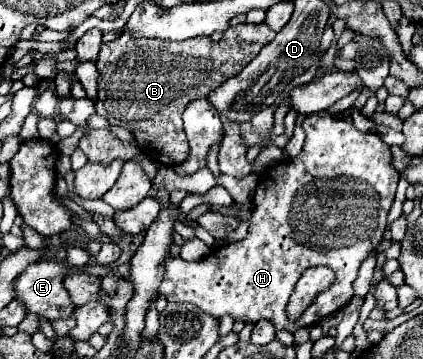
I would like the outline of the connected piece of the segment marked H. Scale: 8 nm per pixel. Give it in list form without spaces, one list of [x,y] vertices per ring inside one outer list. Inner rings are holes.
[[[328,112],[310,114],[304,118],[304,132],[306,142],[296,160],[280,162],[278,166],[262,172],[254,194],[254,208],[246,238],[214,250],[198,262],[186,262],[174,256],[164,258],[166,272],[158,286],[158,296],[164,296],[168,302],[192,302],[216,318],[224,314],[230,314],[236,320],[242,318],[246,322],[268,318],[274,322],[276,330],[286,330],[292,334],[298,328],[320,322],[350,302],[354,296],[352,282],[358,276],[360,264],[382,242],[386,216],[394,202],[400,174],[392,168],[390,146],[384,144],[378,134],[358,132],[348,120],[334,120]],[[312,266],[332,268],[336,272],[336,280],[314,300],[314,304],[302,314],[298,322],[290,322],[286,318],[288,298],[302,272]]]

